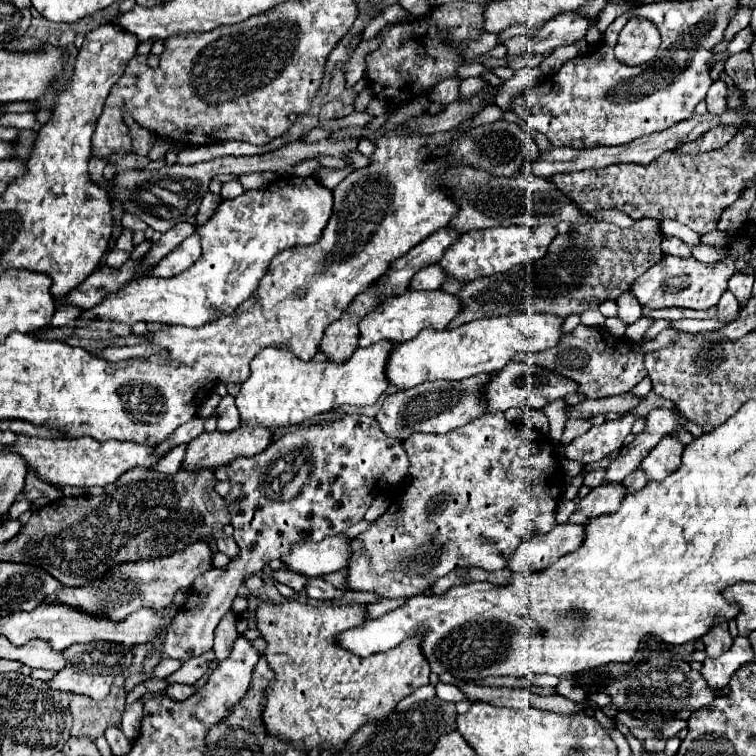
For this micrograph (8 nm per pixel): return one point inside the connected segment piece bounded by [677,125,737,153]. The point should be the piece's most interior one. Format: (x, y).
(719, 136)

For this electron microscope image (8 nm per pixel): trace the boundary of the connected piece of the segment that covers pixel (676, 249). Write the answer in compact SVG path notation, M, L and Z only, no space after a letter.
M666 238L666 248L662 248L666 254L680 256L683 258L692 257L691 247L677 238Z

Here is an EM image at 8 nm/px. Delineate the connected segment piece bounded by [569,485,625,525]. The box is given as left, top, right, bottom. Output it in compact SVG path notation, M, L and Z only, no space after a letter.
M621 485L595 487L595 489L591 489L591 493L587 497L583 497L579 501L579 505L575 507L573 515L569 517L569 523L585 525L585 519L593 519L593 517L599 517L599 515L615 513L615 509L619 507L623 497L625 497L625 487L621 487Z

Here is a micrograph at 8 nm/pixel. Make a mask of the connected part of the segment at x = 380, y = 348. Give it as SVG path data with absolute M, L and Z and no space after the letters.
M377 343L365 349L357 349L353 357L341 365L331 361L301 361L285 353L285 349L263 349L251 361L251 377L241 385L235 405L239 409L241 425L267 427L275 431L277 427L299 425L315 415L335 411L341 405L365 407L373 405L387 389L385 381L385 361L393 343Z

